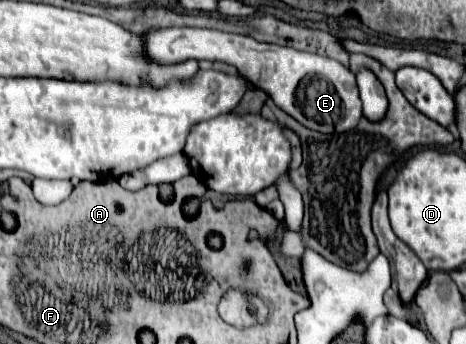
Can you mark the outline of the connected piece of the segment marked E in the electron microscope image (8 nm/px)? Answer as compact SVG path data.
M198 27L148 29L144 31L144 37L144 55L154 63L170 65L182 63L186 59L236 63L236 69L246 75L248 81L252 81L256 87L268 91L280 109L314 131L344 133L354 129L362 117L362 101L358 97L356 77L348 67L334 59L302 53L290 47L260 43L248 35L234 35Z

